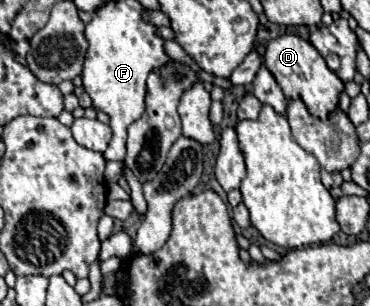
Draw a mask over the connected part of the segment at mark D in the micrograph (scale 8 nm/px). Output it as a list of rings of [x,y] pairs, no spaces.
[[[284,34],[266,44],[264,64],[276,78],[278,86],[282,88],[286,98],[302,98],[302,102],[308,106],[308,110],[324,118],[338,106],[338,92],[344,88],[344,82],[326,66],[324,58],[318,54],[318,50],[304,38],[294,34]]]

